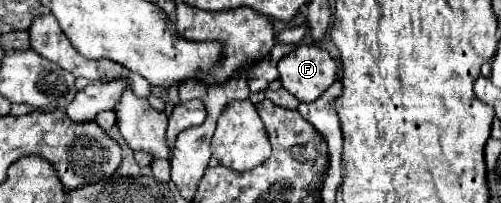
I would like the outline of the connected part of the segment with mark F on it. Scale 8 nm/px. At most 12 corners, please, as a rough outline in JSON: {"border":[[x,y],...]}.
{"border":[[300,44],[278,62],[282,86],[312,102],[336,82],[336,62]]}

